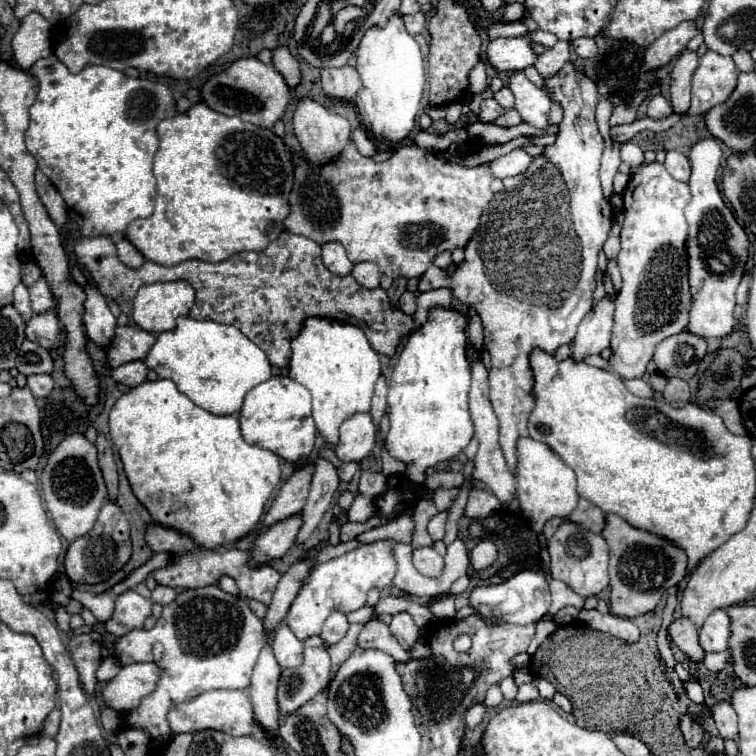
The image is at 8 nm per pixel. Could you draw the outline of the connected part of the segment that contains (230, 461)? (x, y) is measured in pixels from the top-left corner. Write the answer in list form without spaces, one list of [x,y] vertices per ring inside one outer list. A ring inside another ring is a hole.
[[[171,379],[143,381],[141,385],[133,387],[129,393],[121,395],[117,399],[117,403],[113,405],[111,413],[109,413],[109,433],[111,433],[113,445],[117,447],[119,457],[123,461],[125,475],[127,475],[127,479],[131,483],[131,489],[133,489],[135,497],[145,505],[145,509],[151,513],[153,521],[159,523],[159,525],[163,525],[163,527],[181,531],[183,535],[191,537],[195,541],[195,545],[199,545],[203,549],[217,549],[221,545],[235,543],[241,537],[245,537],[261,521],[261,517],[265,513],[265,501],[269,499],[269,495],[273,493],[273,489],[281,481],[281,457],[275,455],[273,451],[267,451],[267,449],[261,449],[257,445],[245,443],[245,439],[241,435],[241,427],[239,427],[239,417],[237,415],[213,415],[213,413],[197,407],[187,395],[183,395],[183,393],[177,391],[177,387],[175,387],[175,383]]]

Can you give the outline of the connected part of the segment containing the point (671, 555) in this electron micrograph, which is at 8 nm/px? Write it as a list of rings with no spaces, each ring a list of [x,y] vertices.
[[[607,515],[603,537],[611,549],[611,613],[619,617],[639,617],[653,611],[663,591],[675,587],[687,573],[687,555],[681,549],[649,531],[631,527],[619,515]]]

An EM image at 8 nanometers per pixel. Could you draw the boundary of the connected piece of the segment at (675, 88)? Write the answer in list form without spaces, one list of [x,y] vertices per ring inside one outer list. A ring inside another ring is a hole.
[[[683,49],[671,71],[671,105],[675,113],[685,113],[691,101],[691,77],[697,69],[697,53]]]

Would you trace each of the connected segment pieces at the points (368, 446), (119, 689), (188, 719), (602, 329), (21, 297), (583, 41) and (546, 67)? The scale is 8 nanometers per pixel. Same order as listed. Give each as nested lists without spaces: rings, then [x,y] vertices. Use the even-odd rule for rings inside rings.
[[[355,413],[341,425],[341,439],[335,453],[341,461],[363,461],[375,447],[377,427],[369,413]]]
[[[131,663],[121,667],[121,671],[103,689],[103,701],[115,711],[135,709],[145,695],[149,695],[161,677],[157,663]]]
[[[215,689],[215,691],[205,691],[197,695],[195,699],[181,703],[173,707],[167,715],[167,721],[171,725],[171,733],[195,733],[203,729],[217,729],[229,735],[251,735],[255,721],[253,721],[253,707],[245,691],[233,691],[233,689]]]
[[[607,297],[593,305],[593,309],[581,321],[577,335],[573,339],[573,361],[583,361],[589,355],[599,355],[603,349],[609,347],[611,339],[611,325],[613,325],[613,301]]]
[[[19,283],[17,289],[13,291],[13,307],[19,311],[19,315],[23,317],[25,323],[31,321],[33,311],[31,311],[31,301],[29,301],[29,291],[23,283]]]
[[[591,37],[575,39],[571,45],[573,45],[575,53],[577,53],[579,57],[583,57],[583,59],[589,59],[589,57],[595,57],[595,55],[597,55],[597,43],[595,43],[595,39],[591,39]]]
[[[557,41],[557,45],[553,49],[535,45],[535,53],[539,55],[537,63],[535,63],[535,69],[545,79],[554,76],[569,61],[569,47],[571,45],[567,41]]]

